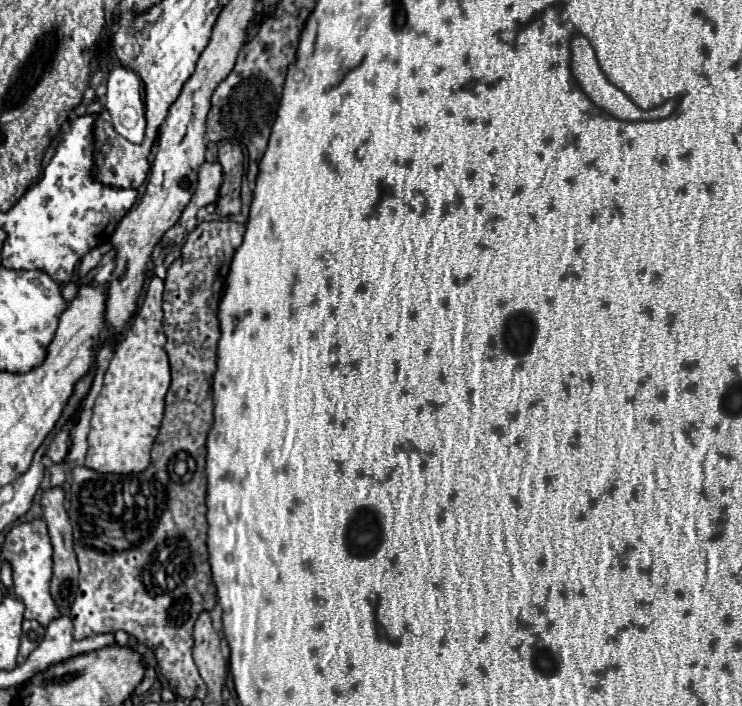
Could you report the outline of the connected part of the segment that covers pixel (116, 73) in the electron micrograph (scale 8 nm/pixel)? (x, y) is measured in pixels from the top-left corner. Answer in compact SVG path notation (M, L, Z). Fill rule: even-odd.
M113 58L107 62L111 68L105 106L113 118L113 128L129 142L141 144L145 138L145 110L139 94L139 76Z

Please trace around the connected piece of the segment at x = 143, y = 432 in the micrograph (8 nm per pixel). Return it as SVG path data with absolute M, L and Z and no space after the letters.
M153 276L147 286L145 302L135 314L129 334L119 342L105 372L101 394L93 406L89 450L85 456L85 466L91 470L105 474L131 474L143 472L149 466L151 446L161 426L165 394L171 384L171 370L165 352L161 294L163 280Z

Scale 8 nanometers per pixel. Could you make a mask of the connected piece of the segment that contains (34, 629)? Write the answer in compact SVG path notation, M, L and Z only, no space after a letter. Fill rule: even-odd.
M23 620L19 664L23 664L27 660L27 656L39 646L39 640L43 640L43 634L45 634L45 628L37 620Z

